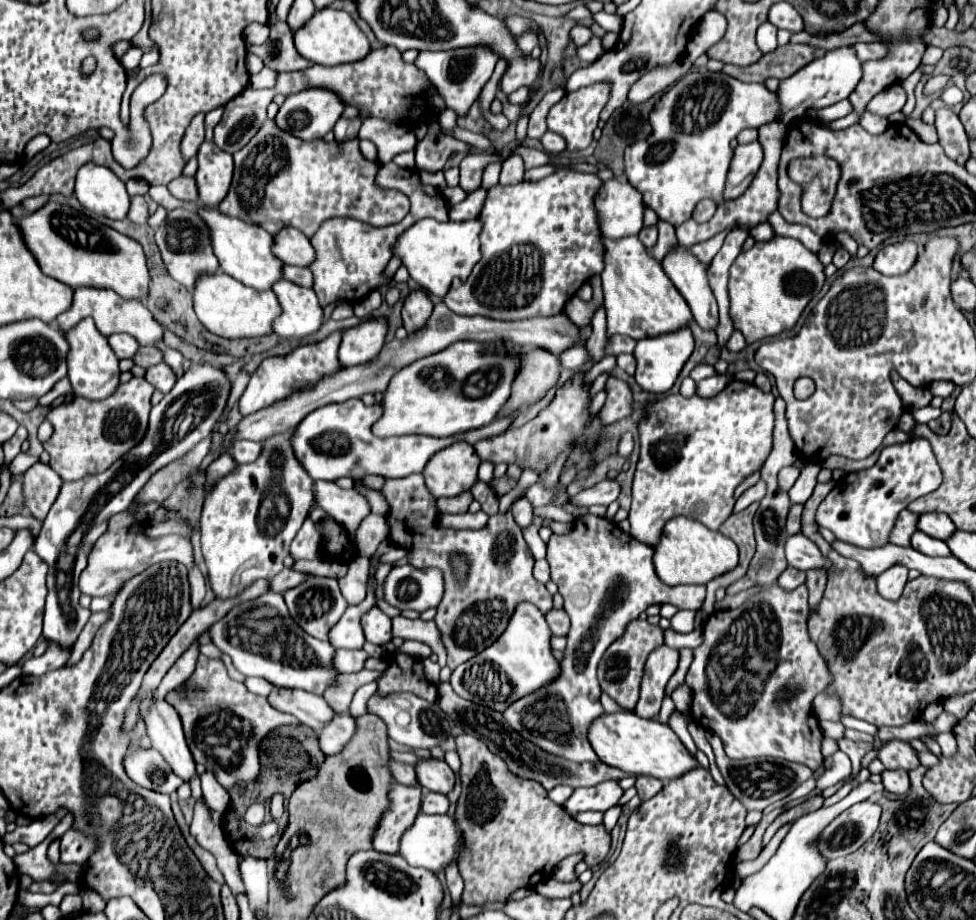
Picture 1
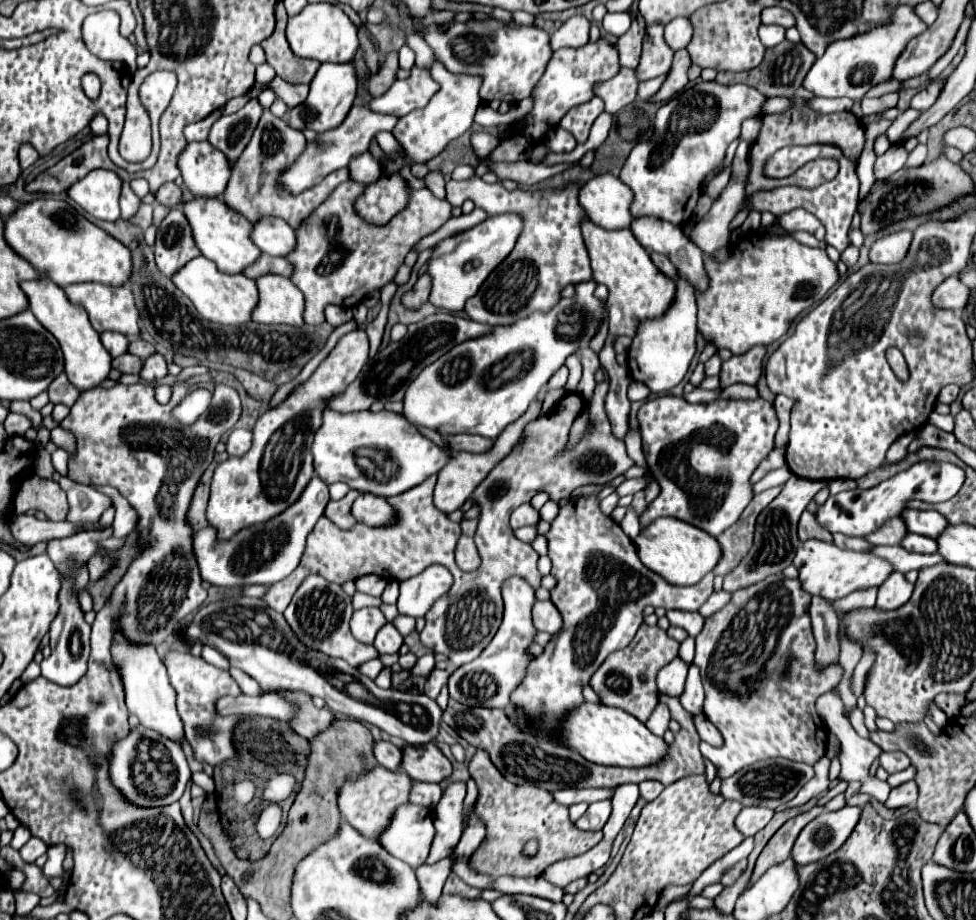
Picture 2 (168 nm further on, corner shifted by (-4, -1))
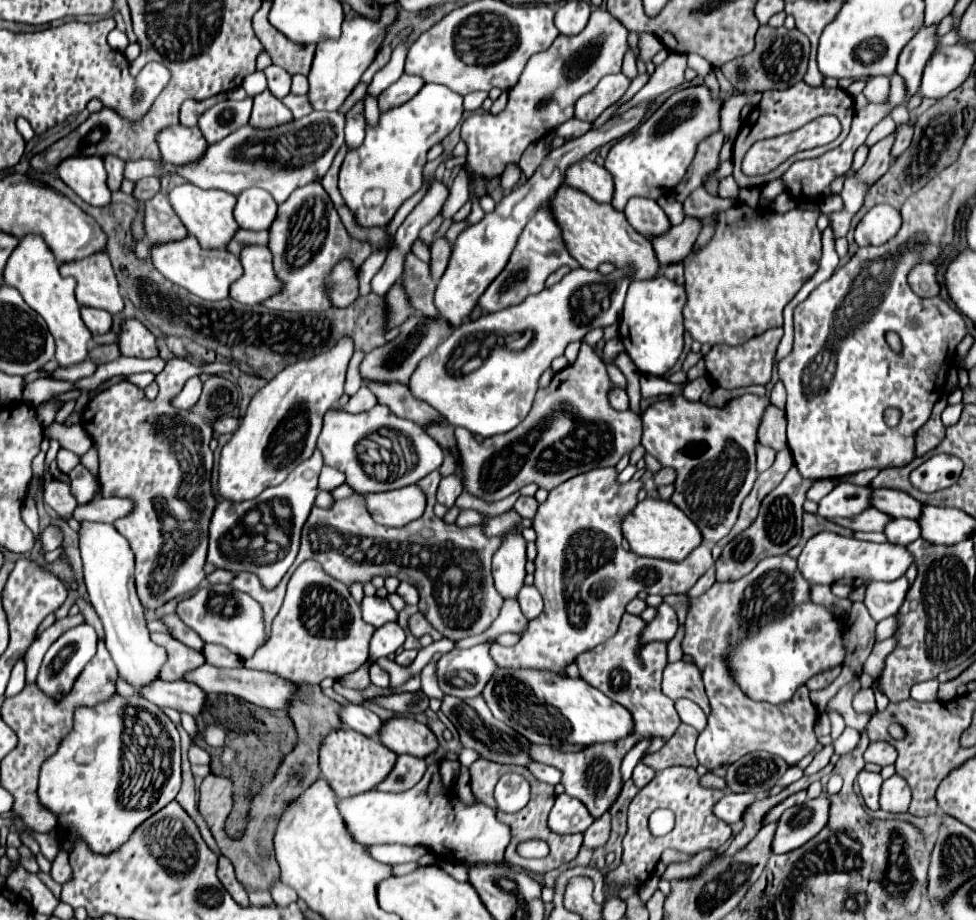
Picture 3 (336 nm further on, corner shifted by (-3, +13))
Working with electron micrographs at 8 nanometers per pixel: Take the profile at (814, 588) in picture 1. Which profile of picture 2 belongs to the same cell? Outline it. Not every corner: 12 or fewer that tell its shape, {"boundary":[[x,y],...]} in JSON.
{"boundary":[[831,603],[809,607],[817,641],[817,667],[839,661],[839,621]]}

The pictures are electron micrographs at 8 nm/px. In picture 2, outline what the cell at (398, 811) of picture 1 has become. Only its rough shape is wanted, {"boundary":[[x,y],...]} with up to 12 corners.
{"boundary":[[377,765],[337,791],[341,817],[377,839],[411,779]]}

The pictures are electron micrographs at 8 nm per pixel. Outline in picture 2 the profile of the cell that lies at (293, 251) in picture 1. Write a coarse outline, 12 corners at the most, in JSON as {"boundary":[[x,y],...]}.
{"boundary":[[277,217],[253,223],[253,243],[269,255],[289,255],[293,229]]}

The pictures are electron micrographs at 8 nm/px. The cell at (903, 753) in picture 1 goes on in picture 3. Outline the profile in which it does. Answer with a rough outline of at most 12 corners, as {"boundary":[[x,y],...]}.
{"boundary":[[870,743],[864,759],[882,767],[896,763],[894,745]]}

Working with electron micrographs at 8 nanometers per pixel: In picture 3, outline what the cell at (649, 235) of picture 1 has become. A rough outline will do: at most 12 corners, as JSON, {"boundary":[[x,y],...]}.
{"boundary":[[670,263],[664,267],[668,279],[682,283],[684,267],[682,263]]}

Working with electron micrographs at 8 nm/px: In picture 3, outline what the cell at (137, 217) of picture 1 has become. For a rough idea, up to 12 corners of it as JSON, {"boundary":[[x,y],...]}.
{"boundary":[[104,157],[108,187],[120,191],[126,163]]}

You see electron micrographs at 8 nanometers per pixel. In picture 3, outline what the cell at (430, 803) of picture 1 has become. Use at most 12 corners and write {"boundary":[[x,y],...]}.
{"boundary":[[398,755],[396,769],[376,789],[404,791],[426,773],[426,761]]}

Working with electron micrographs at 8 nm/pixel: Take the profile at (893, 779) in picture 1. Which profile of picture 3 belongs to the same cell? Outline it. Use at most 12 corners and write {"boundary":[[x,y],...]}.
{"boundary":[[900,775],[882,783],[880,807],[890,813],[908,811],[910,787]]}

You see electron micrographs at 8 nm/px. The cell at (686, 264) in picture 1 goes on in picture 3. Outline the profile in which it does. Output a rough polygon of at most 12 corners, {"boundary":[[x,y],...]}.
{"boundary":[[632,197],[624,215],[646,237],[664,235],[670,219],[652,199]]}

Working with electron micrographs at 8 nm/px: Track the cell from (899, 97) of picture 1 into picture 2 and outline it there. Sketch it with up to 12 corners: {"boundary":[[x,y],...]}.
{"boundary":[[947,79],[931,81],[911,101],[913,109],[927,111],[943,91]]}

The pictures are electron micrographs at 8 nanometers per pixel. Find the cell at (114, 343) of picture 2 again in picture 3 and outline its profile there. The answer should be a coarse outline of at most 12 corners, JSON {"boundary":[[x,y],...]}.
{"boundary":[[82,307],[82,319],[94,335],[112,329],[112,315]]}

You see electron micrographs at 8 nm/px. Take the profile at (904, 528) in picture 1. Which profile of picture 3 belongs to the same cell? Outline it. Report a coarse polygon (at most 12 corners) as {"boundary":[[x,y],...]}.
{"boundary":[[870,507],[852,519],[832,519],[852,531],[884,531],[888,513]]}

